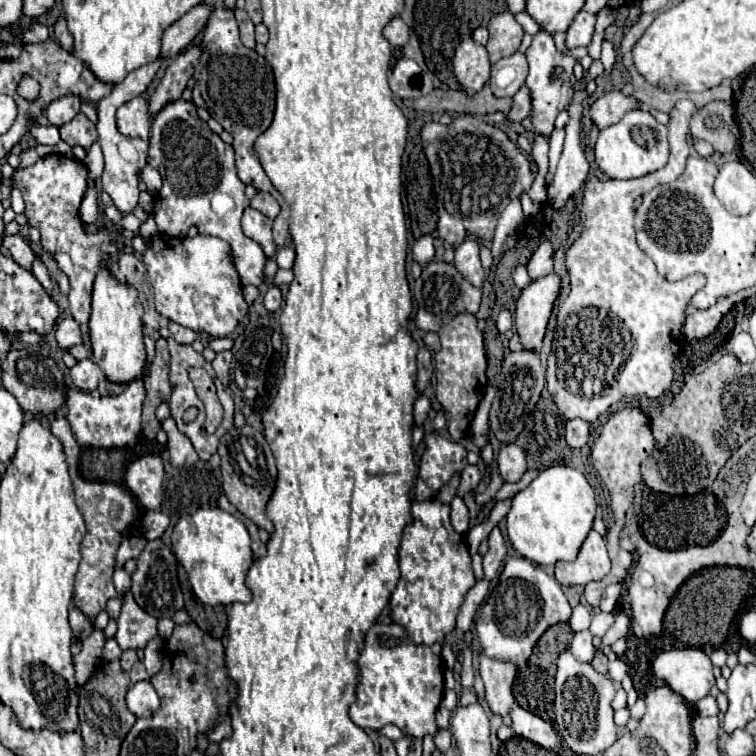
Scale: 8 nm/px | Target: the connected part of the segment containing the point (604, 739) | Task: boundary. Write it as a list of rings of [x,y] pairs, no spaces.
[[[563,651],[557,661],[557,675],[555,675],[555,721],[557,721],[557,731],[563,737],[563,741],[571,747],[573,753],[579,755],[597,755],[609,749],[617,741],[617,727],[613,723],[613,701],[615,687],[613,681],[607,675],[597,673],[591,665],[579,663],[571,651]]]

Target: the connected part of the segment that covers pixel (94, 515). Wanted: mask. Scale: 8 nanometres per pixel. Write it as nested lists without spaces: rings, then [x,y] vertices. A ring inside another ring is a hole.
[[[65,417],[51,419],[51,431],[53,431],[53,435],[57,435],[61,439],[63,449],[67,453],[67,463],[69,463],[69,473],[71,473],[73,487],[75,487],[77,507],[79,507],[83,519],[85,519],[85,525],[87,525],[87,533],[85,533],[85,539],[81,543],[81,565],[79,565],[79,571],[75,575],[75,597],[73,597],[73,601],[89,619],[93,619],[99,611],[105,609],[105,605],[111,597],[117,597],[117,591],[115,591],[113,581],[111,581],[113,565],[115,565],[115,553],[121,545],[121,533],[127,529],[129,521],[133,521],[137,517],[137,505],[135,505],[133,495],[127,489],[121,489],[121,485],[85,481],[77,475],[77,451],[81,451],[81,447],[75,441],[71,425]],[[113,501],[121,501],[121,513],[119,513],[117,519],[109,517],[109,507],[111,507]]]

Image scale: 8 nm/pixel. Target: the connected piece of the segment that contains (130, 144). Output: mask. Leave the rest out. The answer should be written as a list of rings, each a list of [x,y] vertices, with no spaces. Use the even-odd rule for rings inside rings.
[[[159,59],[135,69],[133,73],[129,73],[119,85],[113,87],[113,91],[103,97],[103,101],[99,101],[99,121],[97,121],[97,133],[99,133],[99,143],[103,149],[103,157],[105,157],[105,169],[103,169],[103,191],[107,191],[115,203],[115,207],[123,213],[131,213],[137,207],[139,201],[139,171],[145,167],[145,157],[147,157],[149,143],[141,141],[141,139],[131,139],[125,137],[117,131],[115,125],[115,111],[125,103],[131,101],[137,95],[143,95],[147,91],[147,87],[151,85],[151,81],[157,77],[159,73]]]

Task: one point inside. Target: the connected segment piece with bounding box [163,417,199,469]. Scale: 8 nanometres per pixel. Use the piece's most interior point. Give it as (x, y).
(182, 453)

